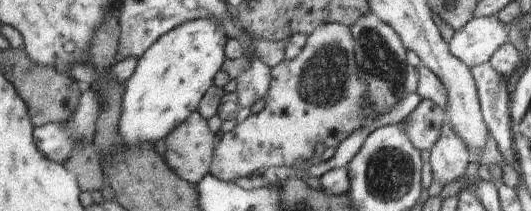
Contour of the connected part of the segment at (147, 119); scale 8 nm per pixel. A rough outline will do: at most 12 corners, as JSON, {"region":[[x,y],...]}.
{"region":[[220,22],[163,34],[124,83],[117,128],[154,146],[225,62]]}

